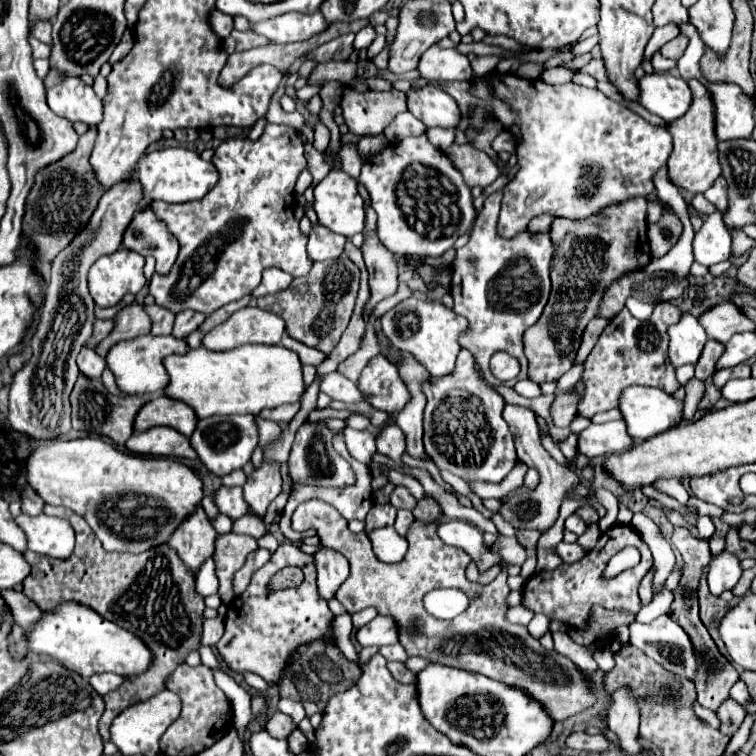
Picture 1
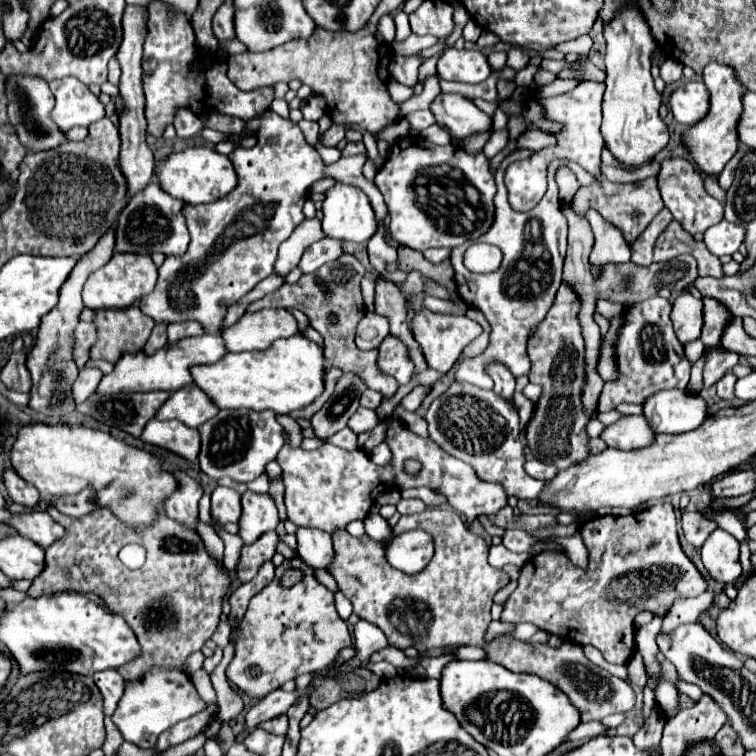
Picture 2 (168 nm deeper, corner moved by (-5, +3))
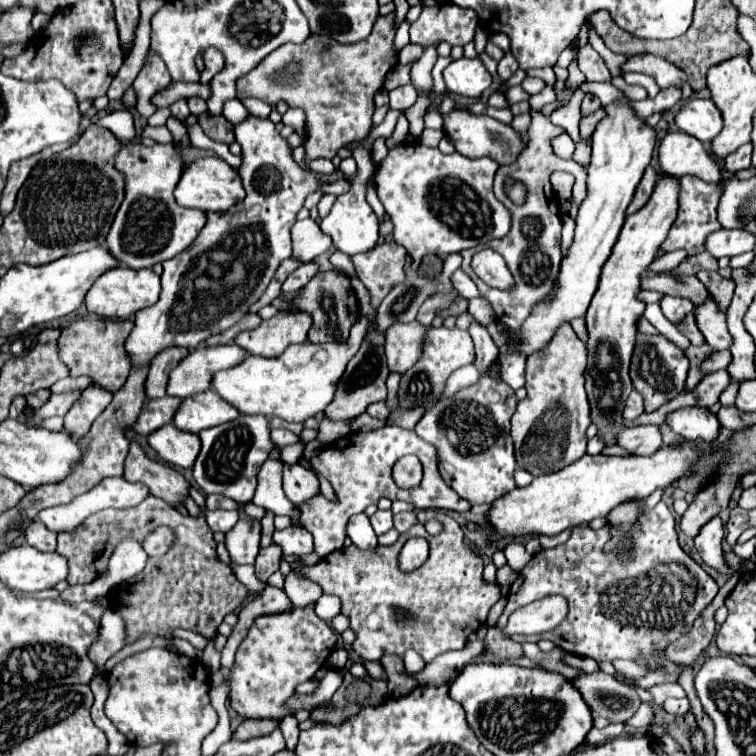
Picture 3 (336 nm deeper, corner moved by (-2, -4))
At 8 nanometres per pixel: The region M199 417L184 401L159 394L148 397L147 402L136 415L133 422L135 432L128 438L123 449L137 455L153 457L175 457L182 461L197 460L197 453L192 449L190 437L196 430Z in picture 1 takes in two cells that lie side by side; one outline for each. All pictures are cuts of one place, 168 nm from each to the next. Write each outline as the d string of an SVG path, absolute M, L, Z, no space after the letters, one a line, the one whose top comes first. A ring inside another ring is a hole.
M159 394L148 397L136 415L133 429L135 432L144 432L157 426L166 426L190 438L198 421L196 412L184 401L168 397L168 394Z
M157 426L144 432L134 432L124 448L137 455L175 457L182 461L197 460L190 438L166 426Z

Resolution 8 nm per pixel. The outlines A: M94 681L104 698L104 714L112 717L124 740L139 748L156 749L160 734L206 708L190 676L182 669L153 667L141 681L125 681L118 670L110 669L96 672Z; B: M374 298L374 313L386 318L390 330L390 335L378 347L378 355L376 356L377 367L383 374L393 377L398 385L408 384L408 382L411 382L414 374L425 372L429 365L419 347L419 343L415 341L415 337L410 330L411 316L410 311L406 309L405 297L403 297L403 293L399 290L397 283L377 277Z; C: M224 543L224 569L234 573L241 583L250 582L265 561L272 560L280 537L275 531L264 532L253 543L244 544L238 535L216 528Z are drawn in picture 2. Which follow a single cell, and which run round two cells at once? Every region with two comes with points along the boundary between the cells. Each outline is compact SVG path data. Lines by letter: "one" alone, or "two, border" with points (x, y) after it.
A: two, border (126, 681), (124, 691), (111, 714), (112, 716)
B: two, border (390, 335), (396, 337), (405, 347), (407, 358), (413, 365), (414, 373)
C: two, border (244, 544), (237, 555), (234, 572)

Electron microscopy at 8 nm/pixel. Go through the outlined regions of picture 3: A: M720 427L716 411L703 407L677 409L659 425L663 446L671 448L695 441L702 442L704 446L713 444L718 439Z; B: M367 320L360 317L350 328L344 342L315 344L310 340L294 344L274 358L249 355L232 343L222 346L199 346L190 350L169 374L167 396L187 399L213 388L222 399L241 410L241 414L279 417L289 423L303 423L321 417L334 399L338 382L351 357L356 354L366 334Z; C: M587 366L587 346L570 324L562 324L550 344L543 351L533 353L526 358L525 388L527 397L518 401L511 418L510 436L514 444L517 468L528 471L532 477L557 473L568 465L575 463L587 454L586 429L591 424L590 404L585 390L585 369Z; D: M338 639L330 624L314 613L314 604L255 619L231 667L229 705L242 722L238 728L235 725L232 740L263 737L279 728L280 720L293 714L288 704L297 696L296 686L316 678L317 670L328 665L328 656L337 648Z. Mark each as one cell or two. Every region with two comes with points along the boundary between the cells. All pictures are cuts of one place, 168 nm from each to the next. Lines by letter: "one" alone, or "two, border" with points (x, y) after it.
A: two, border (665, 421), (674, 432), (690, 442)
B: two, border (247, 354), (238, 364), (231, 368), (217, 371), (212, 377), (212, 387)
C: one
D: two, border (240, 719), (243, 717), (266, 718), (278, 722)

